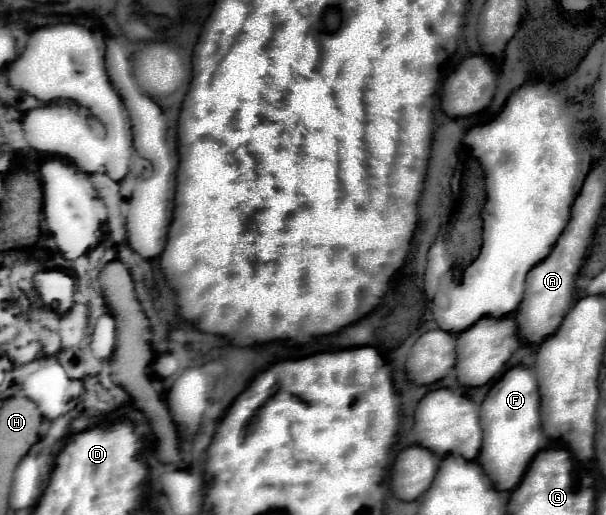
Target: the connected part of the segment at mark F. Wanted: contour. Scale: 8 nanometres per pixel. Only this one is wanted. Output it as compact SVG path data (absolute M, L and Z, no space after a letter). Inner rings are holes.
M515 365L505 371L505 375L489 389L487 397L481 403L481 427L483 427L483 445L477 455L479 463L487 467L487 475L499 483L503 489L513 489L515 483L523 477L527 463L535 457L535 451L541 451L547 445L547 437L541 427L539 417L539 387L533 367Z

